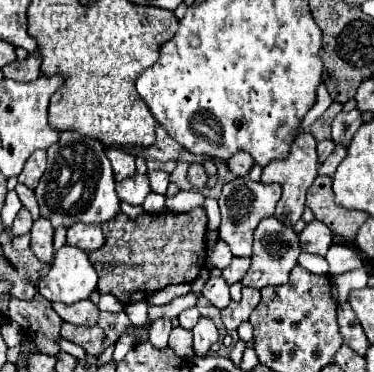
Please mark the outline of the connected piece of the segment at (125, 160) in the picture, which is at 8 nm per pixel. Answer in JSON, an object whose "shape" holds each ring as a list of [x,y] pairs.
{"shape":[[[107,149],[107,157],[113,165],[113,173],[115,173],[115,181],[123,181],[127,177],[131,177],[131,173],[135,173],[135,157],[129,155],[123,149]]]}

